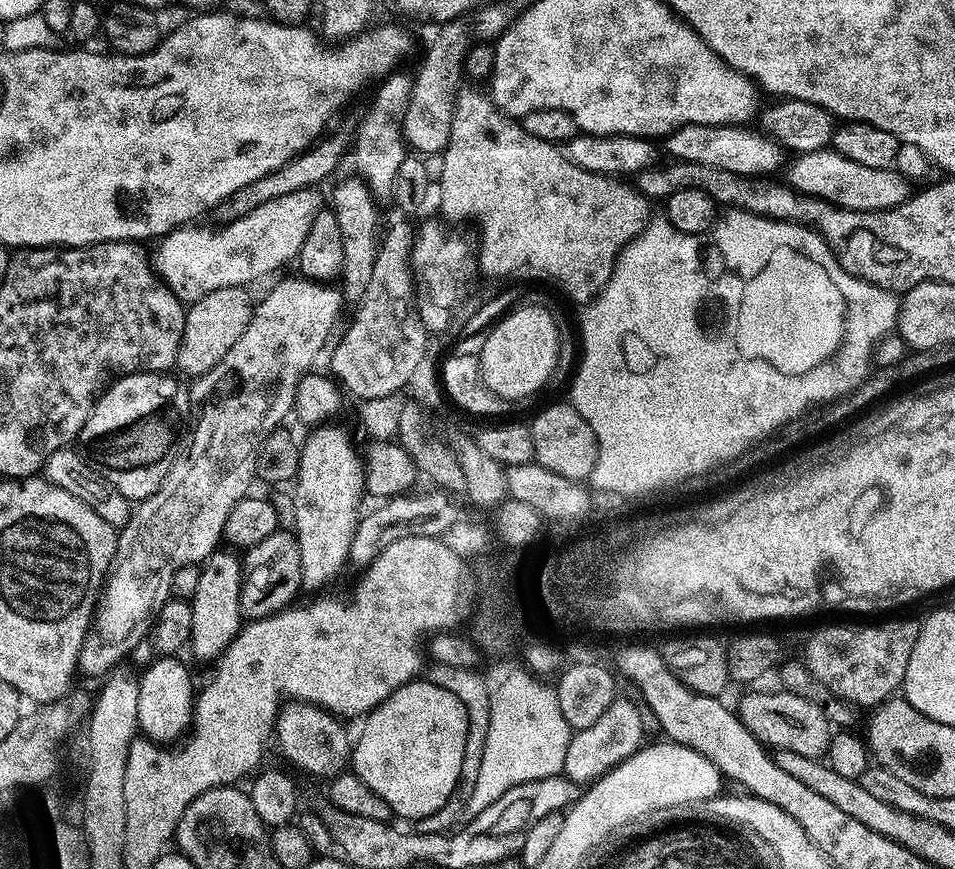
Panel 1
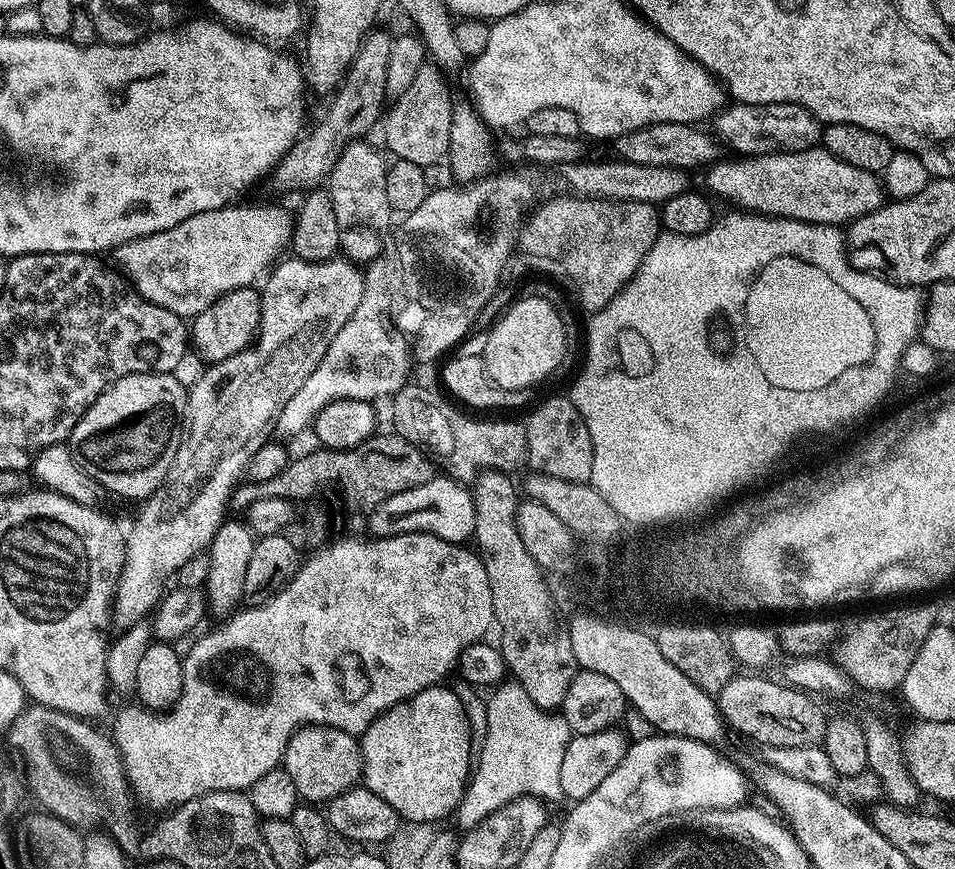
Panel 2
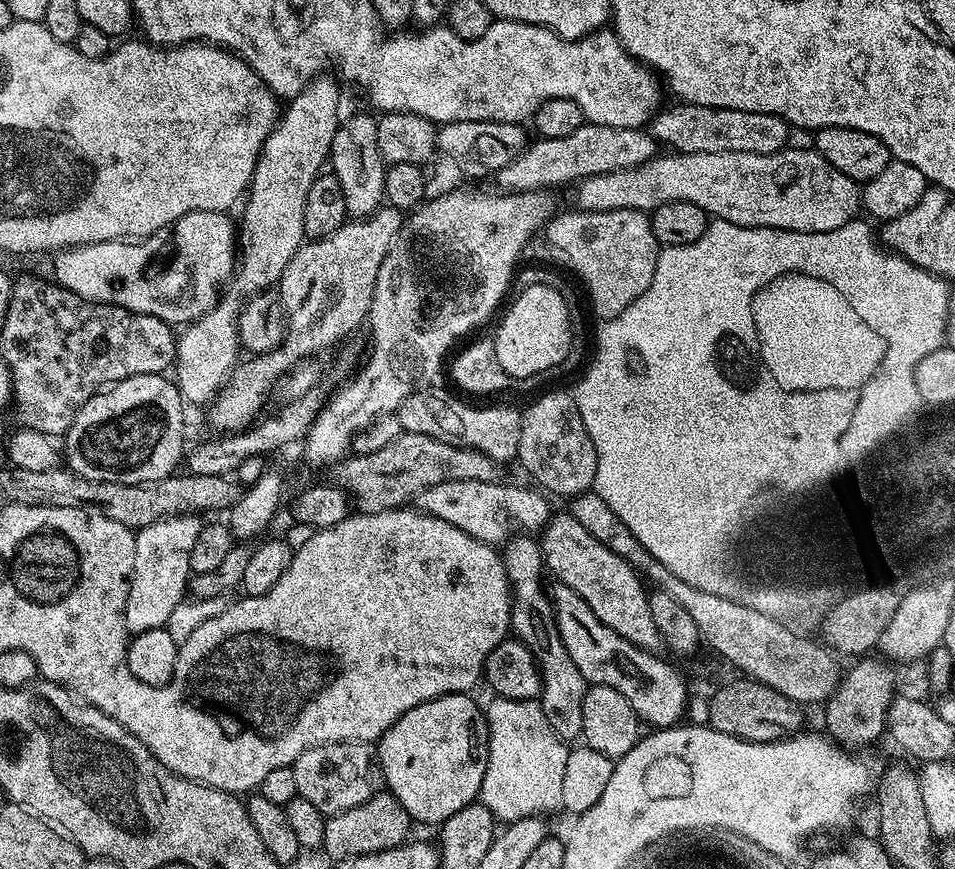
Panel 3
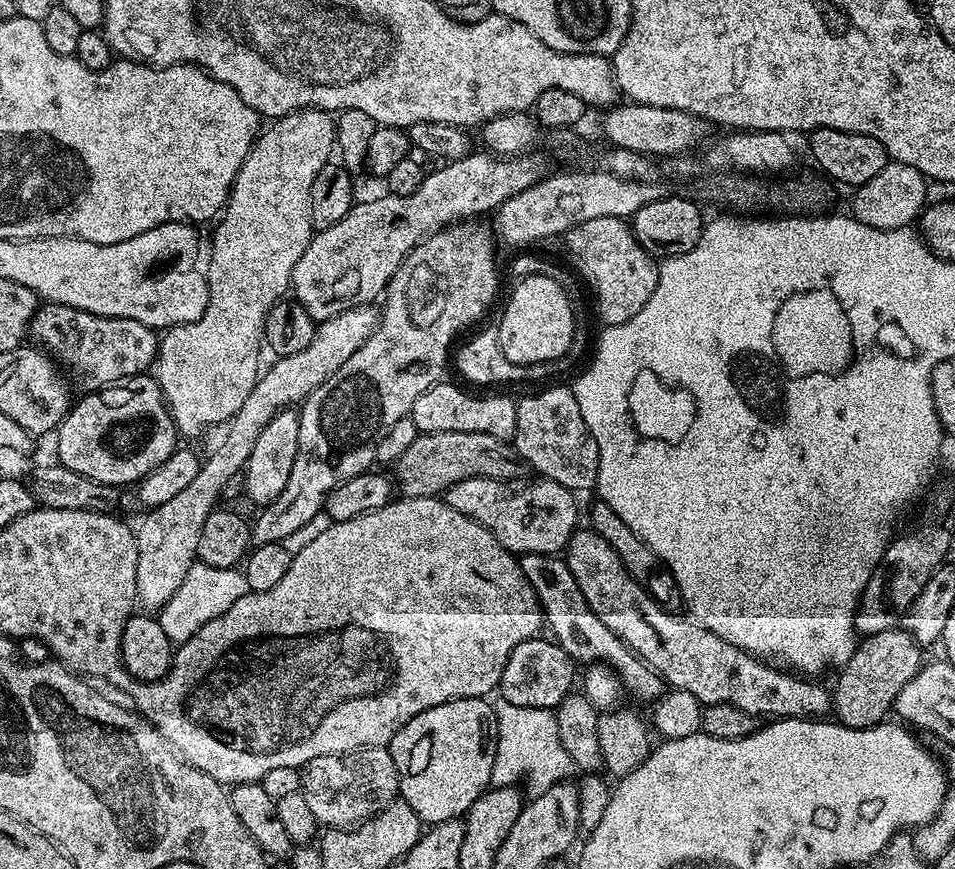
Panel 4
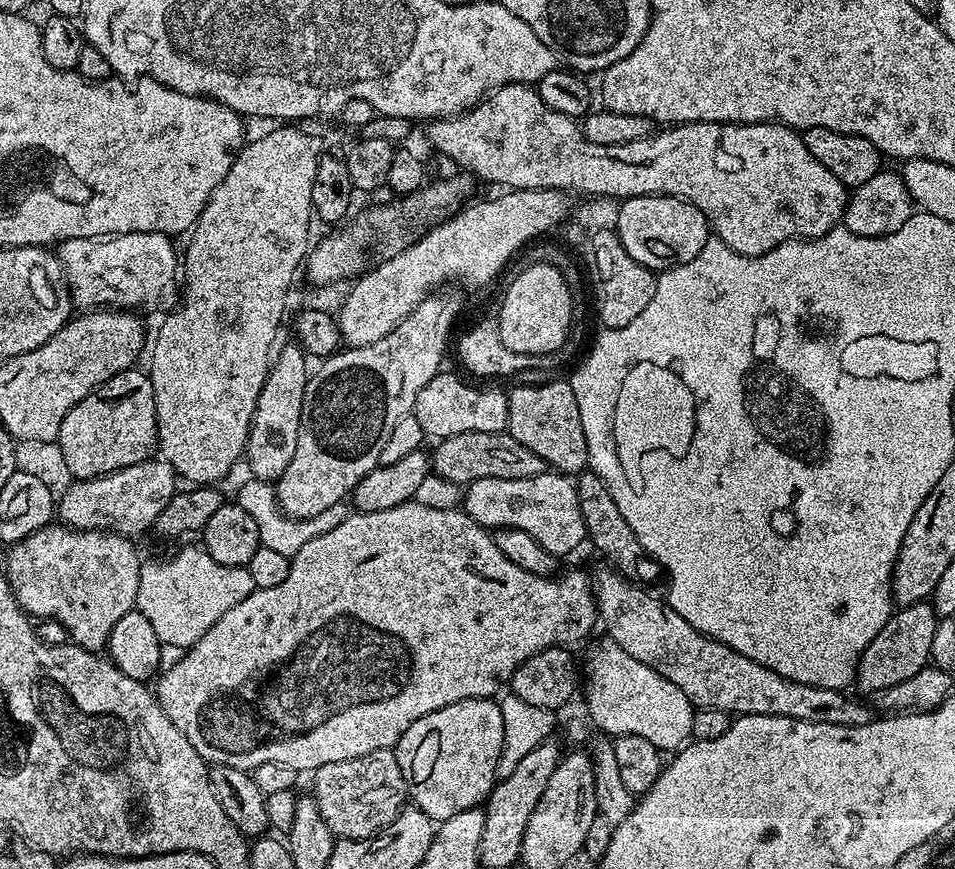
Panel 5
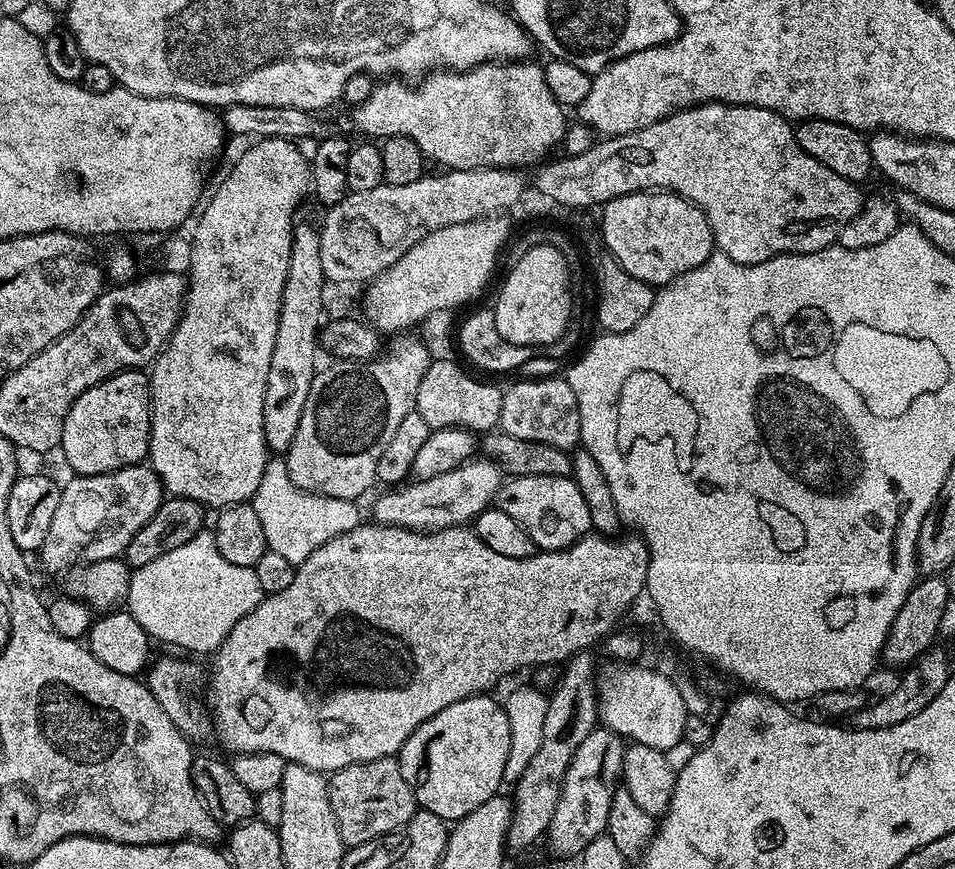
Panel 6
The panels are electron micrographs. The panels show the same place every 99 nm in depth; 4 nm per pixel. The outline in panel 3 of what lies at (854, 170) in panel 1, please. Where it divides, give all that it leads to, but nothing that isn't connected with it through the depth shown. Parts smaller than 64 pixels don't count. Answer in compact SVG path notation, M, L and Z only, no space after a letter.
M787 146L776 153L758 154L758 153L684 153L673 151L670 156L664 156L664 154L658 154L652 160L647 160L642 166L634 166L630 170L618 170L617 172L611 172L610 174L598 174L597 176L587 176L585 180L579 181L575 185L574 191L576 191L576 204L575 207L581 212L601 212L602 210L638 210L639 212L651 213L658 206L662 206L666 202L694 202L694 206L698 206L703 212L707 212L709 217L725 220L730 222L734 226L746 226L747 228L781 228L782 230L794 230L795 232L825 232L826 230L838 230L838 226L846 226L852 220L857 219L858 213L862 208L862 188L859 183L850 178L846 178L846 174L842 174L842 170L834 170L834 166L830 166L830 162L826 162L826 158L819 156L811 147L808 148L793 148L793 146Z

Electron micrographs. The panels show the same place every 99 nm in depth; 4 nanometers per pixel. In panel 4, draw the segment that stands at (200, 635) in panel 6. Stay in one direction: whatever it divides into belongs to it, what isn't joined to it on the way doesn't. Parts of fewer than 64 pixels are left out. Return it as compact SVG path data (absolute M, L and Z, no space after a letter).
M197 562L186 574L186 578L182 578L182 586L174 590L170 602L159 609L158 619L162 630L166 630L166 638L170 638L173 645L179 646L194 638L194 634L198 634L206 622L218 618L218 614L226 614L226 610L230 610L230 606L234 606L234 602L238 602L238 598L247 593L248 583L239 567L219 568Z

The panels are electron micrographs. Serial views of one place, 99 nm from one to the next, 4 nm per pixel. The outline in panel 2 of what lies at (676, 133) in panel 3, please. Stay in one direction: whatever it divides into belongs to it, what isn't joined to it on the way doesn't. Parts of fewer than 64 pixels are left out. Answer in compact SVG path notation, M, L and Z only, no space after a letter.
M731 103L713 117L713 135L737 155L765 156L766 153L801 152L815 147L822 136L819 121L804 107L792 103Z

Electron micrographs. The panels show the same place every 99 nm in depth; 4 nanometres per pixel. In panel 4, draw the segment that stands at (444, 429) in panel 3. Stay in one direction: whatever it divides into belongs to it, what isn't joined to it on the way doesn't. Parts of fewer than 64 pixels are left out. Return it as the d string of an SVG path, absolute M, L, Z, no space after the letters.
M437 382L430 385L411 410L417 433L462 430L466 434L490 434L509 442L516 439L516 400L508 396L471 396L452 384Z

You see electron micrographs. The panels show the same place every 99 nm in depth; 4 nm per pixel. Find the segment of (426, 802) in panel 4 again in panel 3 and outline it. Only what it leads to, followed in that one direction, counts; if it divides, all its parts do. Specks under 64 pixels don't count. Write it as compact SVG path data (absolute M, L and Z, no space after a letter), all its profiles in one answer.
M455 692L449 696L439 696L414 710L406 710L390 730L386 730L378 741L380 775L387 791L408 811L417 825L443 824L450 814L458 814L480 795L482 778L486 774L488 761L488 718L483 707L472 701L471 695Z

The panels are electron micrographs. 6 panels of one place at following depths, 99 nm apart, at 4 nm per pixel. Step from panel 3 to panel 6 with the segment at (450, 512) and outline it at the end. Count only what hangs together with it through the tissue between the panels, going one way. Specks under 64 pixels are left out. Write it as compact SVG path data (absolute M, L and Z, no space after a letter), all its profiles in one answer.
M513 476L505 479L494 497L495 507L510 514L545 552L568 548L593 531L586 501L571 476Z

